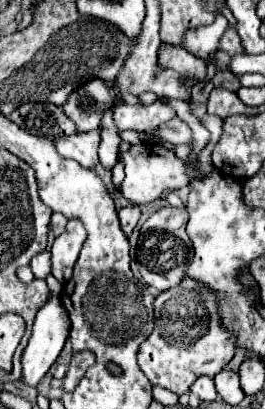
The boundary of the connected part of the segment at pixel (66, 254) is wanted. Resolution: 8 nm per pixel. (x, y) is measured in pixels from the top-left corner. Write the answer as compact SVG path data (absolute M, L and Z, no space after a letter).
M68 219L68 225L60 237L56 237L50 253L52 253L52 275L58 281L68 281L72 277L74 263L86 239L86 229L82 223Z

